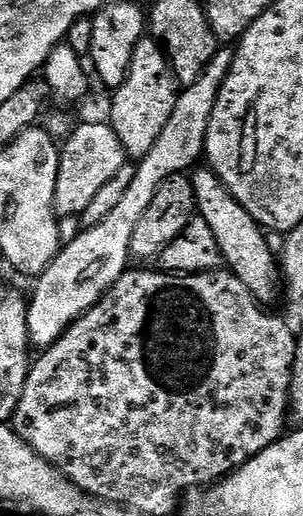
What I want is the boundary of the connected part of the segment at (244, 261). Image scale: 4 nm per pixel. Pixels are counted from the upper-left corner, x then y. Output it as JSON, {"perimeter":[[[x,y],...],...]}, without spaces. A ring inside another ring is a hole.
{"perimeter":[[[197,167],[192,170],[191,180],[195,191],[197,213],[211,227],[215,239],[219,242],[222,262],[228,272],[234,273],[240,281],[251,291],[251,295],[258,303],[273,301],[279,293],[279,261],[275,256],[275,249],[269,246],[266,230],[258,225],[250,213],[231,195],[231,191],[219,179],[214,169]]]}

